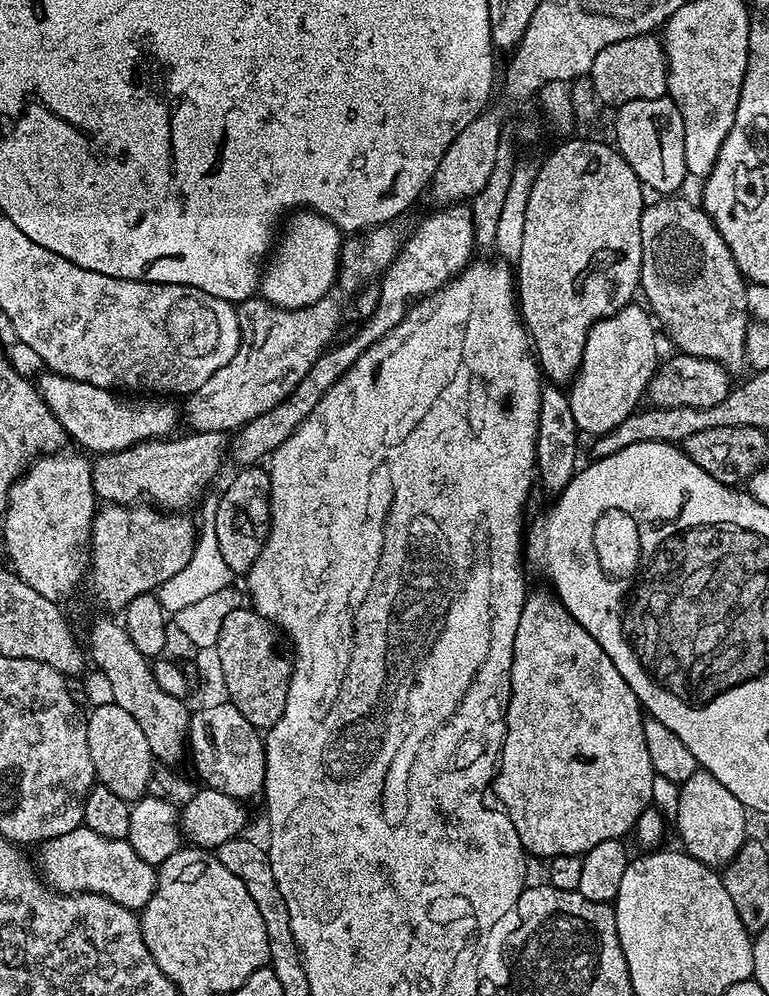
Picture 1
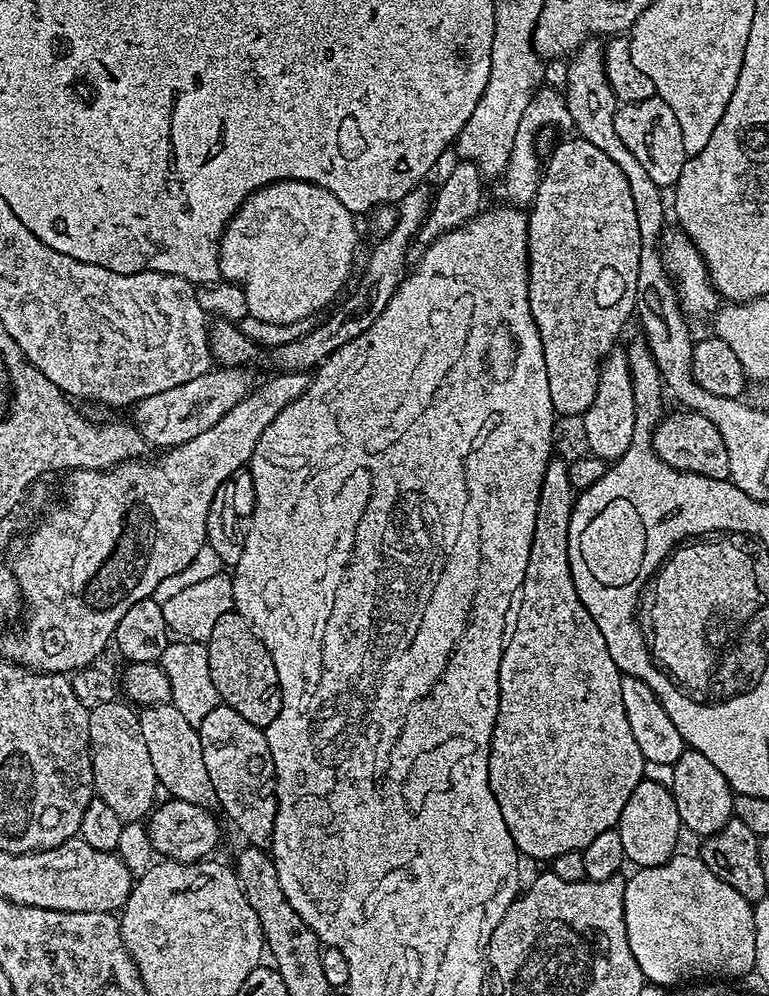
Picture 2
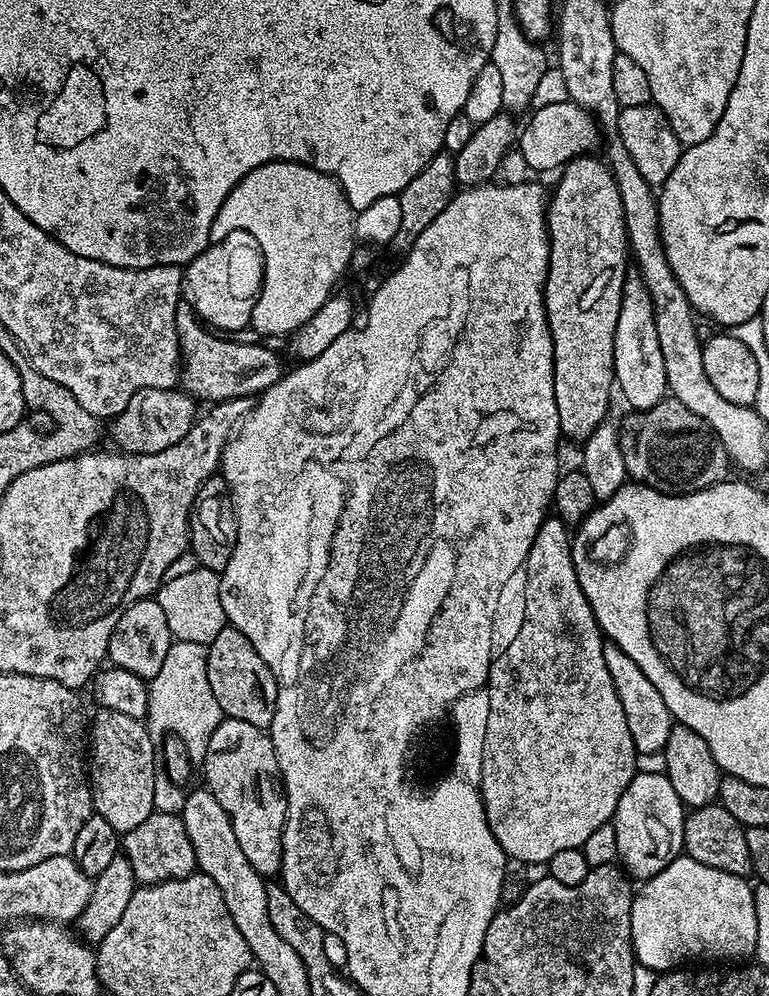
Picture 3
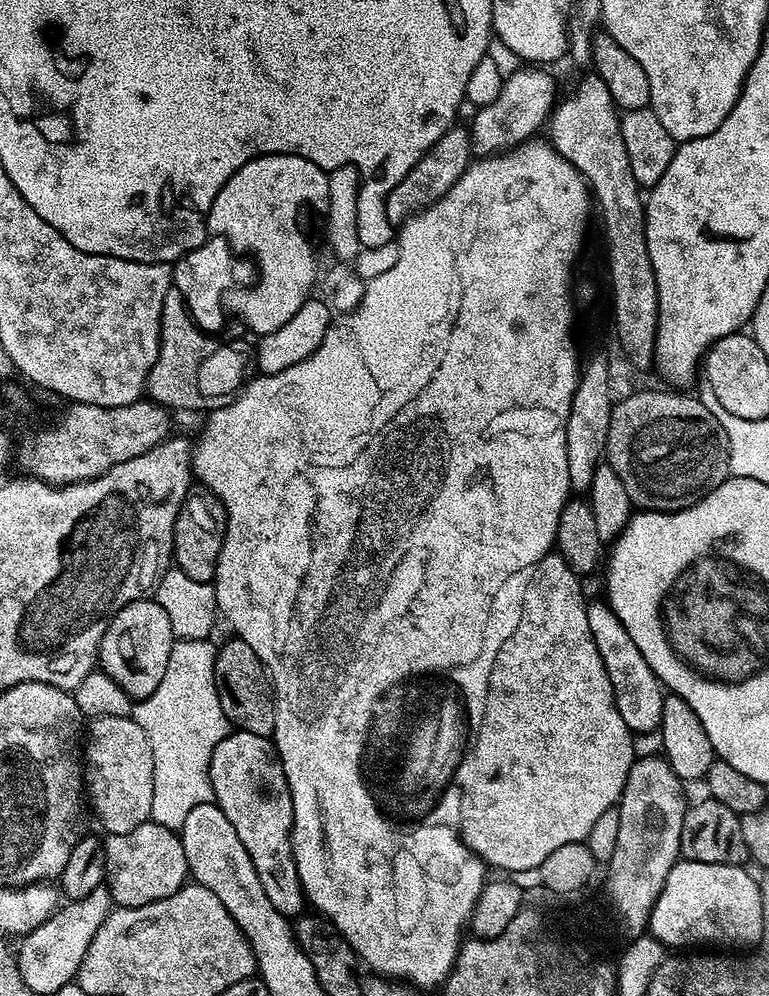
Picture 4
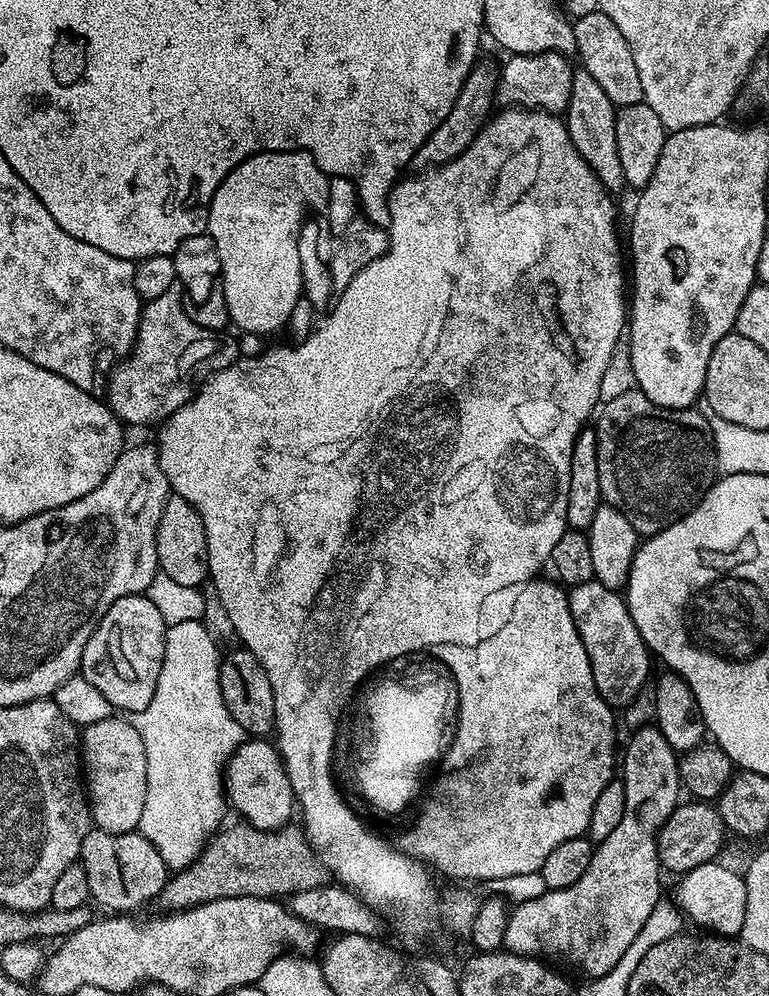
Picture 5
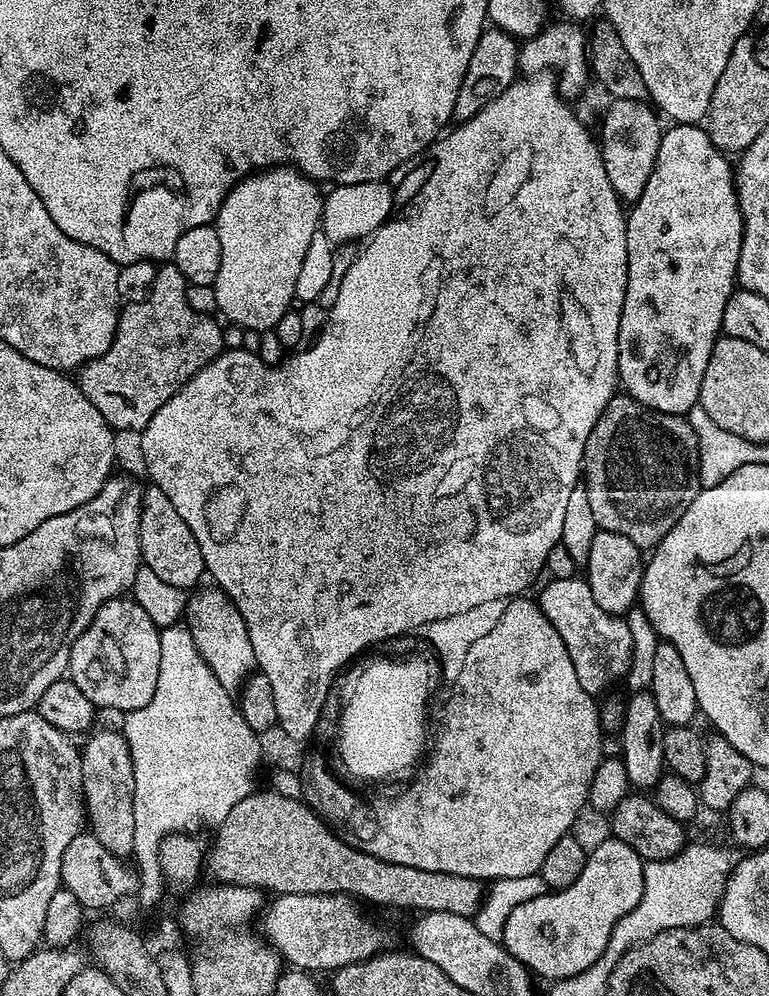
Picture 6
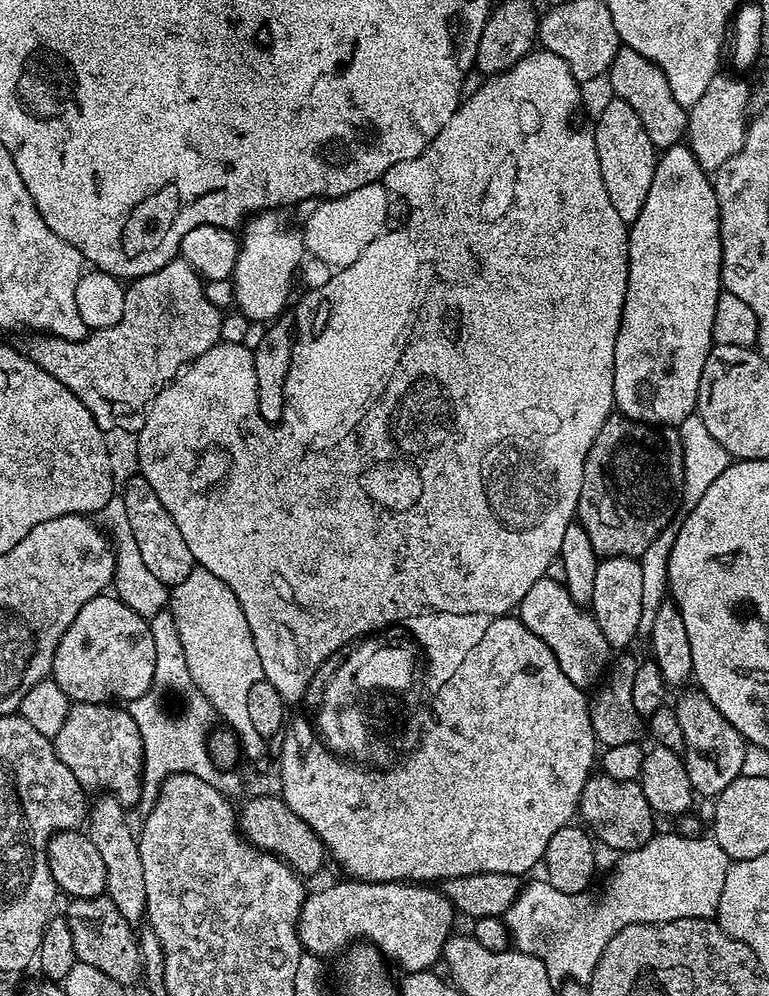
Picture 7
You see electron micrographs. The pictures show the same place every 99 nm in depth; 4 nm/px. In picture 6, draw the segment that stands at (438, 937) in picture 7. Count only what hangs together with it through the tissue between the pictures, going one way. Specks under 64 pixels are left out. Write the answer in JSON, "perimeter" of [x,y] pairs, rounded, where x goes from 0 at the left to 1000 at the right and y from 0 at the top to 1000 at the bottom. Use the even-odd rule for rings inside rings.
{"perimeter":[[[372,897],[355,904],[341,916],[341,940],[364,957],[365,965],[381,973],[430,978],[445,970],[479,964],[501,951],[498,934],[468,917],[469,909],[454,899]]]}

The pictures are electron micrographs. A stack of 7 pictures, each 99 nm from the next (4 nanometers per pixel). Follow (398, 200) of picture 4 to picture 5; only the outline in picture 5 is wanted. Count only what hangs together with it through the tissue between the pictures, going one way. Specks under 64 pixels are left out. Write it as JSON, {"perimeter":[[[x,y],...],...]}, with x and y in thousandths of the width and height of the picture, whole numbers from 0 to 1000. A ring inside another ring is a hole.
{"perimeter":[[[629,60],[623,61],[602,83],[602,88],[590,100],[590,106],[586,107],[584,114],[540,153],[533,166],[534,170],[547,173],[572,168],[598,157],[602,151],[609,150],[611,143],[619,141],[620,135],[628,132],[628,127],[633,124],[641,113],[642,109],[638,106],[644,105],[648,85],[649,73],[645,71],[645,66]]]}

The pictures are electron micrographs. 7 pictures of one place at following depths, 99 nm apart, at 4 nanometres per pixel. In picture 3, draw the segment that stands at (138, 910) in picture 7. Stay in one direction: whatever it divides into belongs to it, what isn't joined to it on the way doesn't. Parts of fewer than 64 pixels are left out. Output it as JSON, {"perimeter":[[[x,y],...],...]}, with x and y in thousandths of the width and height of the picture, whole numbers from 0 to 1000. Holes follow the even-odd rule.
{"perimeter":[[[142,711],[126,714],[126,719],[117,723],[117,790],[120,792],[120,809],[124,818],[138,821],[138,825],[143,825],[143,829],[148,829],[148,833],[157,837],[174,833],[179,829],[185,829],[185,825],[190,825],[190,821],[195,821],[195,817],[200,813],[200,789],[205,778],[205,751],[200,746],[200,740],[192,734],[187,723],[176,723],[168,721],[165,717],[148,717],[148,713]]]}

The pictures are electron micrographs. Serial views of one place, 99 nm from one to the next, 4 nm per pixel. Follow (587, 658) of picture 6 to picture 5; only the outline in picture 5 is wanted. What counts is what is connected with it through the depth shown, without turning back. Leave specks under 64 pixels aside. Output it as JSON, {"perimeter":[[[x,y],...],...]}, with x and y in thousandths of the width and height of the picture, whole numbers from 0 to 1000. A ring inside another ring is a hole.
{"perimeter":[[[771,581],[761,586],[748,587],[739,594],[739,611],[762,649],[775,696],[791,704],[797,712],[817,711],[826,699],[844,686],[845,656],[835,637],[830,637],[830,631],[819,620],[815,601],[802,591],[783,588]]]}

